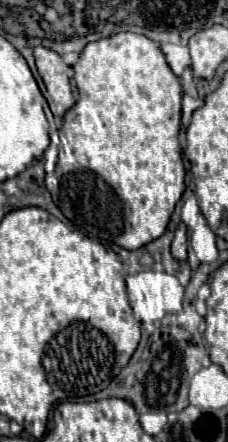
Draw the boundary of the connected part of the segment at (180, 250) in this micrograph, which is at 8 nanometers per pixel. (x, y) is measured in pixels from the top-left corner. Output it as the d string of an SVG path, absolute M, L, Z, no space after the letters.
M180 223L176 227L176 235L172 241L172 257L176 261L186 261L186 249L188 249L188 237L186 237L186 225Z

